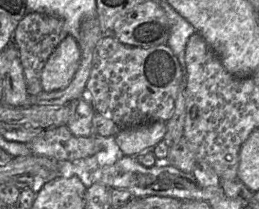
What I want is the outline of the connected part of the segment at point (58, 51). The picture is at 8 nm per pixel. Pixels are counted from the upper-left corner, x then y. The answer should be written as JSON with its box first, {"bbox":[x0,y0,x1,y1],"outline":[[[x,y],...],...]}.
{"bbox":[41,35,81,92],"outline":[[[68,35],[48,58],[41,76],[42,90],[52,92],[66,87],[80,63],[81,50],[77,40]]]}

